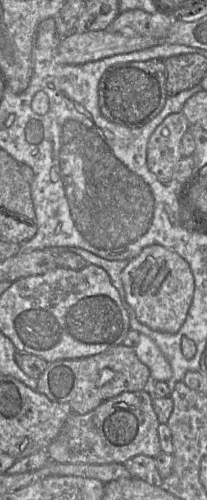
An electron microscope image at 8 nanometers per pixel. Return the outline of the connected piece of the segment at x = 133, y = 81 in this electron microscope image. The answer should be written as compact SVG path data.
M164 60L125 62L109 67L100 79L98 104L109 121L130 128L143 127L163 109L168 98Z

